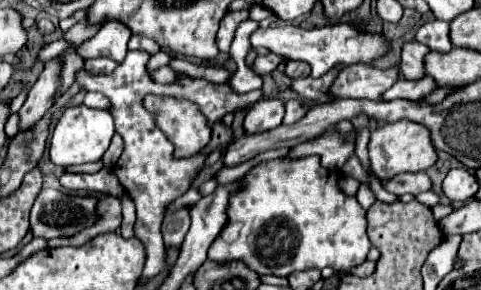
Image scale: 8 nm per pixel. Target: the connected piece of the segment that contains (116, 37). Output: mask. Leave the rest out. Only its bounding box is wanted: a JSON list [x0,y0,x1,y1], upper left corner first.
[80,21,132,63]

